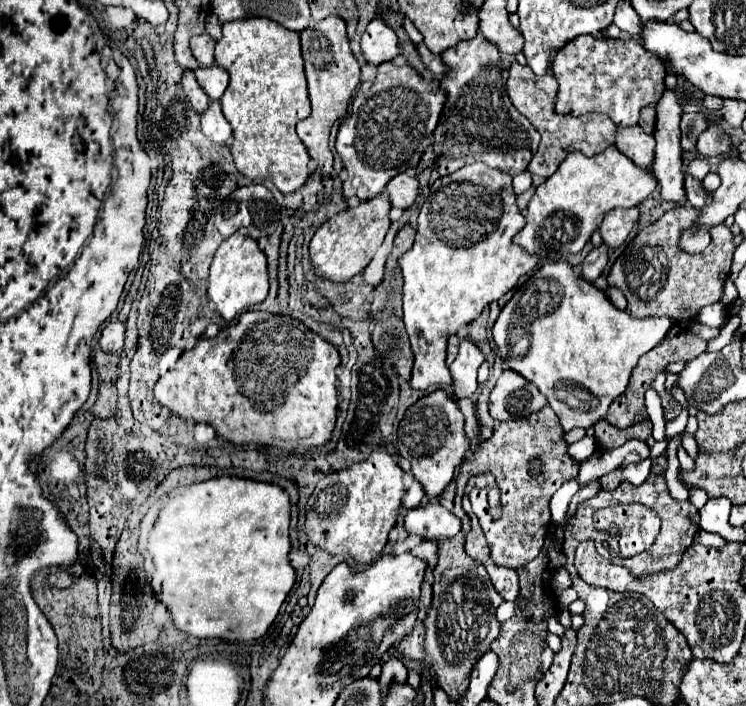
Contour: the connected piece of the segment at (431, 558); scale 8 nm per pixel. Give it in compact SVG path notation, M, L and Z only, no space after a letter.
M418 543L414 549L412 549L414 555L418 555L420 559L424 559L428 563L428 569L432 571L436 561L438 561L438 549L436 549L436 543Z

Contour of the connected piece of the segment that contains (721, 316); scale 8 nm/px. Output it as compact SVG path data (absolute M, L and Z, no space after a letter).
M712 303L712 305L706 305L698 311L698 323L702 325L710 325L710 327L722 327L726 325L726 307L722 303Z

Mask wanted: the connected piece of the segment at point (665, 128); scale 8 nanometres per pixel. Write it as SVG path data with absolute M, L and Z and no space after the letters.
M666 89L662 99L656 103L656 129L654 129L654 139L656 139L656 153L654 153L654 163L652 171L660 183L660 193L666 201L676 201L680 205L686 203L686 193L684 193L684 173L682 173L682 159L680 159L680 115L682 107L678 103L678 97L672 89Z

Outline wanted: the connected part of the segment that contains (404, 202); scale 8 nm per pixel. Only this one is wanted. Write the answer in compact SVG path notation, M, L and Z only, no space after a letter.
M400 173L388 183L386 191L392 199L392 207L408 209L414 205L416 197L418 197L418 179L410 177L408 173Z

